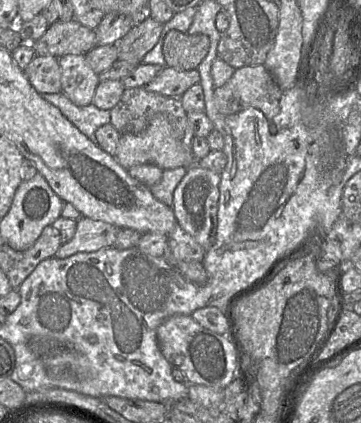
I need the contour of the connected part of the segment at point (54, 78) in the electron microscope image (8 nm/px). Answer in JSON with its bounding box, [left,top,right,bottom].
[24,55,62,94]

